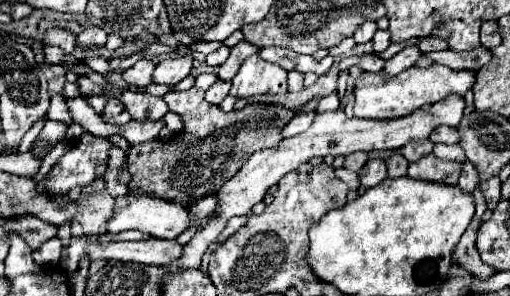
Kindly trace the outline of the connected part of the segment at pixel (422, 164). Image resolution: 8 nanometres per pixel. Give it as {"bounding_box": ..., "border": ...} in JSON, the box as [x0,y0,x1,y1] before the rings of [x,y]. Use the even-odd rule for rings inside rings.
{"bounding_box":[407,153,461,185],"border":[[[433,153],[421,157],[417,163],[409,163],[407,175],[413,179],[425,179],[425,181],[437,181],[445,185],[457,185],[461,171],[461,163],[457,161],[445,161],[435,157]]]}

